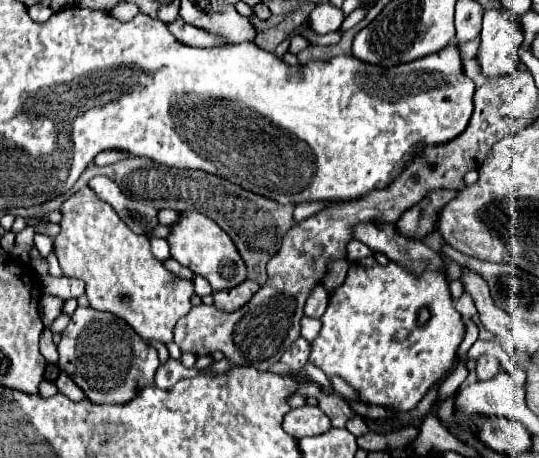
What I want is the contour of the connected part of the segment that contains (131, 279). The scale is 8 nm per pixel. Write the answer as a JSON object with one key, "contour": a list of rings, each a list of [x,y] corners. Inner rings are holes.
{"contour":[[[90,187],[70,195],[62,203],[60,213],[60,233],[52,239],[56,259],[66,277],[76,277],[86,283],[90,307],[128,321],[146,341],[172,341],[176,321],[192,309],[190,297],[194,293],[194,283],[168,271],[164,263],[152,255],[148,237],[132,233],[112,207],[98,199]]]}

